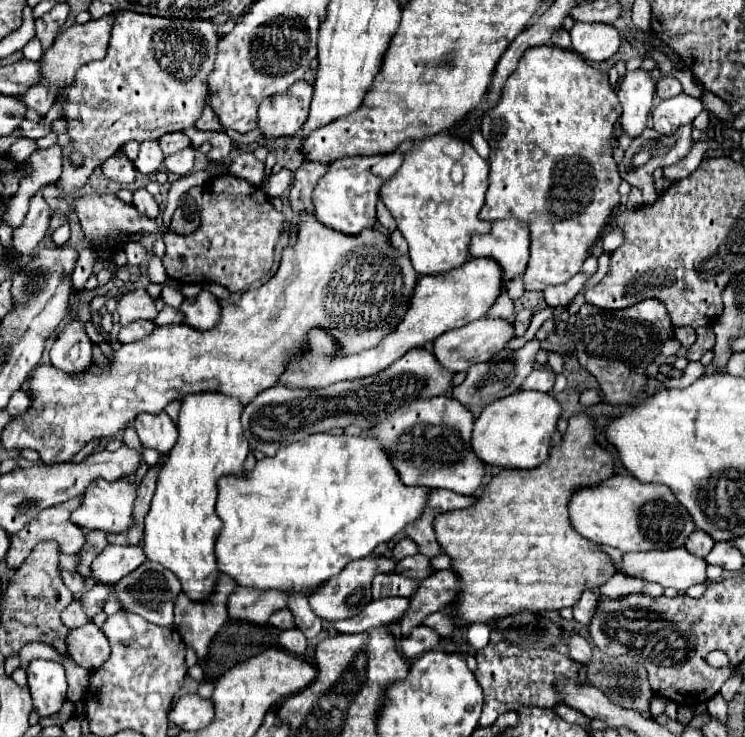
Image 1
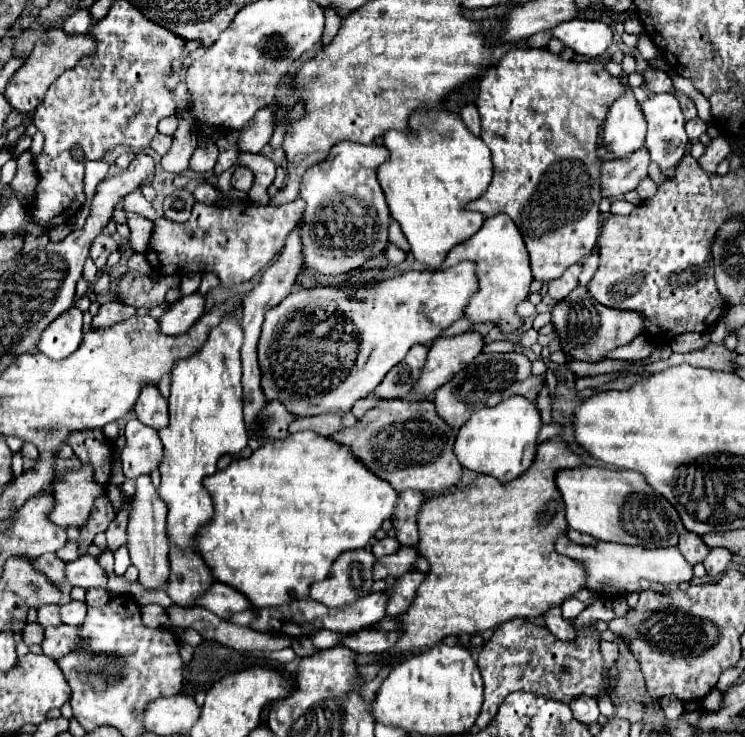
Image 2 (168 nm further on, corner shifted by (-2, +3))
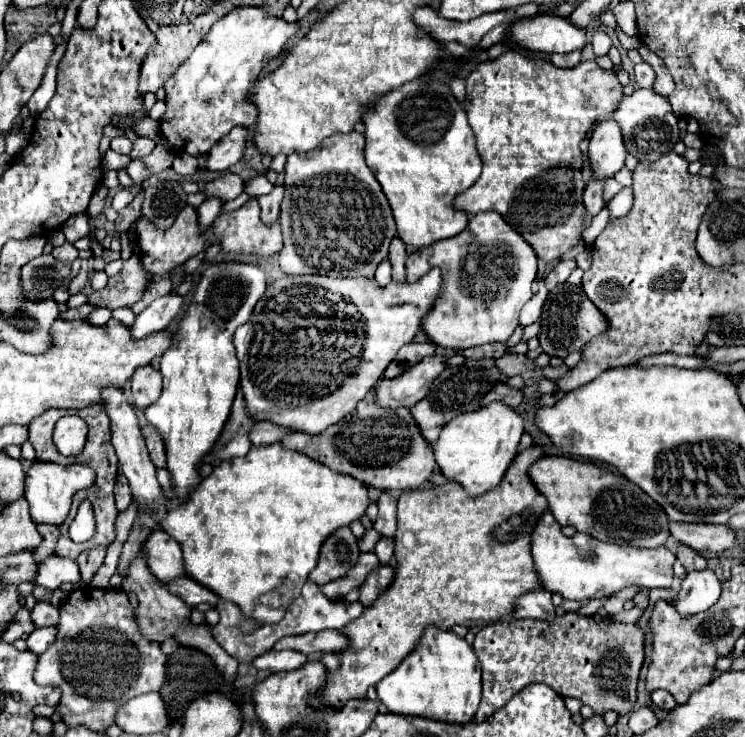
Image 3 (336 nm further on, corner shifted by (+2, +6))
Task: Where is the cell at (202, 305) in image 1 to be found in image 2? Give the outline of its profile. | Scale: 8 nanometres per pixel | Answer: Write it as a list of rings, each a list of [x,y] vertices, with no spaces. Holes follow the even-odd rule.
[[[200,293],[182,295],[176,303],[168,305],[164,315],[158,319],[160,333],[180,335],[188,331],[204,313],[204,297]]]

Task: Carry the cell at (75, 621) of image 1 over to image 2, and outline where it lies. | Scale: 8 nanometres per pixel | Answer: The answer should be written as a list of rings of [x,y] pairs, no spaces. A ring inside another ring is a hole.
[[[44,605],[44,607],[38,607],[36,621],[38,621],[44,629],[46,629],[46,627],[60,627],[62,621],[60,621],[60,615],[58,615],[58,605]]]

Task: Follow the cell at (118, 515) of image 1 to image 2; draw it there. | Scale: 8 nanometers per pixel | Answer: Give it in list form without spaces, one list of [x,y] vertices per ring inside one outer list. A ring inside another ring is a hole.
[[[88,465],[58,473],[50,487],[54,497],[50,517],[52,523],[64,529],[84,525],[94,507],[94,499],[104,493],[104,487],[94,481],[94,471]]]

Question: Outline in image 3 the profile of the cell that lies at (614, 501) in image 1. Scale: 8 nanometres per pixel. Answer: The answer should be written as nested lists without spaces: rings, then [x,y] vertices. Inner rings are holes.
[[[566,456],[540,458],[532,466],[530,476],[536,488],[548,498],[550,512],[562,526],[574,526],[598,540],[638,548],[666,546],[670,538],[670,520],[664,508],[624,476],[604,470],[592,462],[580,462]]]

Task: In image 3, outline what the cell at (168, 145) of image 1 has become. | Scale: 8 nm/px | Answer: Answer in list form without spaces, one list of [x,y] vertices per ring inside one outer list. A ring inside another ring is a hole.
[[[138,138],[138,140],[134,142],[134,148],[132,148],[130,158],[144,158],[144,156],[148,156],[154,148],[156,148],[156,142],[154,142],[152,138]]]

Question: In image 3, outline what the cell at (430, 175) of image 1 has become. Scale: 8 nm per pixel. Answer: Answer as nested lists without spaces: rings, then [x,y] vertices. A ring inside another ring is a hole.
[[[408,82],[382,96],[364,114],[366,164],[380,182],[404,244],[418,248],[466,230],[470,216],[454,208],[454,198],[482,174],[474,132],[448,84]]]

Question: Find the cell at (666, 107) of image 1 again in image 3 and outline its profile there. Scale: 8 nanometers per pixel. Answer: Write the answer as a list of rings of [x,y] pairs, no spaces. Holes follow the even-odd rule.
[[[638,88],[630,96],[624,96],[618,110],[614,112],[614,118],[624,132],[624,142],[626,142],[628,152],[636,156],[640,162],[658,160],[666,156],[668,152],[672,152],[674,144],[680,140],[680,128],[678,128],[680,116],[674,114],[670,102],[664,96],[656,94],[654,90]]]

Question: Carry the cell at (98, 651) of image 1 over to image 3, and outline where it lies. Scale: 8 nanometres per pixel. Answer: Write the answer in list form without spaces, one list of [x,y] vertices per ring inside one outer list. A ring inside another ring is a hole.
[[[38,628],[26,640],[28,650],[32,650],[34,654],[46,652],[48,646],[54,644],[54,642],[56,642],[56,628]]]

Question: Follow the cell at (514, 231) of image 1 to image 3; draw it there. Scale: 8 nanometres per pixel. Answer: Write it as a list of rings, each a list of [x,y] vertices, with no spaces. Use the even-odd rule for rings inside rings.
[[[478,212],[468,228],[448,240],[420,248],[406,260],[406,280],[414,282],[434,266],[444,272],[444,294],[424,318],[424,332],[444,348],[470,348],[488,342],[506,342],[518,326],[522,306],[532,298],[536,254],[498,212]]]

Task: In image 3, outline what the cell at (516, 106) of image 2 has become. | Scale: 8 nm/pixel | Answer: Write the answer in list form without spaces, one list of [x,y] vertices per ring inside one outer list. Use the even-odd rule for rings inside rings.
[[[508,50],[494,60],[478,64],[466,80],[466,114],[474,130],[484,168],[476,184],[456,196],[456,208],[470,216],[484,210],[496,210],[534,248],[540,260],[546,264],[560,260],[578,242],[582,242],[582,234],[586,230],[582,178],[584,156],[580,152],[580,142],[594,124],[614,116],[622,98],[622,84],[614,70],[600,68],[596,60],[580,62],[574,68],[558,68],[544,58],[526,56],[520,50]]]

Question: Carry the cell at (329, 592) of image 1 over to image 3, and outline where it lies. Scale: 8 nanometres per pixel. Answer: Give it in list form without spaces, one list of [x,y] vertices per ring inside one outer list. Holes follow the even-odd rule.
[[[340,528],[328,538],[320,550],[320,560],[316,570],[310,572],[310,580],[318,586],[344,578],[360,556],[358,540],[354,538],[350,528]]]

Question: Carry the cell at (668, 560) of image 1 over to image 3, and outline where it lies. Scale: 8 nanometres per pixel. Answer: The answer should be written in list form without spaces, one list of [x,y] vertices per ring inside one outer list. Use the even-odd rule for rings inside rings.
[[[550,512],[540,518],[540,524],[532,534],[532,556],[536,560],[536,572],[544,588],[550,592],[560,592],[564,598],[578,602],[590,598],[604,598],[632,584],[646,588],[670,588],[674,580],[672,566],[676,562],[676,556],[666,546],[618,546],[596,540],[582,532],[576,532],[568,538],[562,534],[560,524]]]

